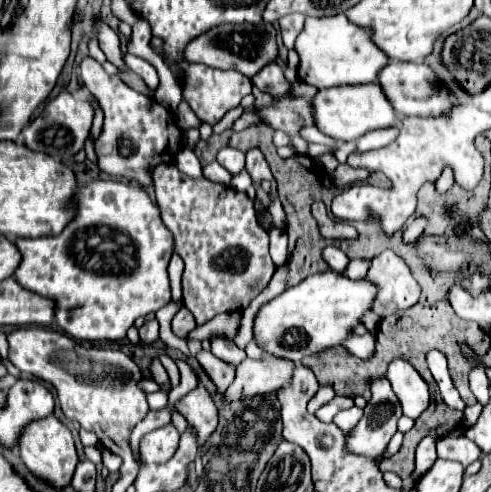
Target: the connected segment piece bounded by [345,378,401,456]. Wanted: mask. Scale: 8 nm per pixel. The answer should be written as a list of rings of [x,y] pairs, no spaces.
[[[373,380],[371,394],[373,396],[365,406],[363,418],[345,434],[345,448],[349,454],[381,454],[397,432],[401,406],[393,396],[389,380]]]

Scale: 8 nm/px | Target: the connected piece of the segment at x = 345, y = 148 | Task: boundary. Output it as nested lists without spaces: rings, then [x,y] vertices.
[[[340,142],[338,144],[337,152],[334,155],[340,164],[344,164],[350,154],[357,152],[357,148],[353,142]]]

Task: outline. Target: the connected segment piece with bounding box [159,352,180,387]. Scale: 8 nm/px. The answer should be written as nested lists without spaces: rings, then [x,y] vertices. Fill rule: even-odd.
[[[162,352],[159,355],[159,359],[168,373],[171,385],[173,387],[178,385],[180,382],[180,373],[175,362],[167,354],[165,354],[165,352]]]

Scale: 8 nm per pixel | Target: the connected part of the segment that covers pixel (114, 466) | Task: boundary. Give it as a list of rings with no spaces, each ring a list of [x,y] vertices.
[[[103,448],[103,464],[107,466],[109,474],[117,474],[119,468],[121,468],[121,458],[117,454],[113,454],[113,452],[109,452],[109,450]]]

